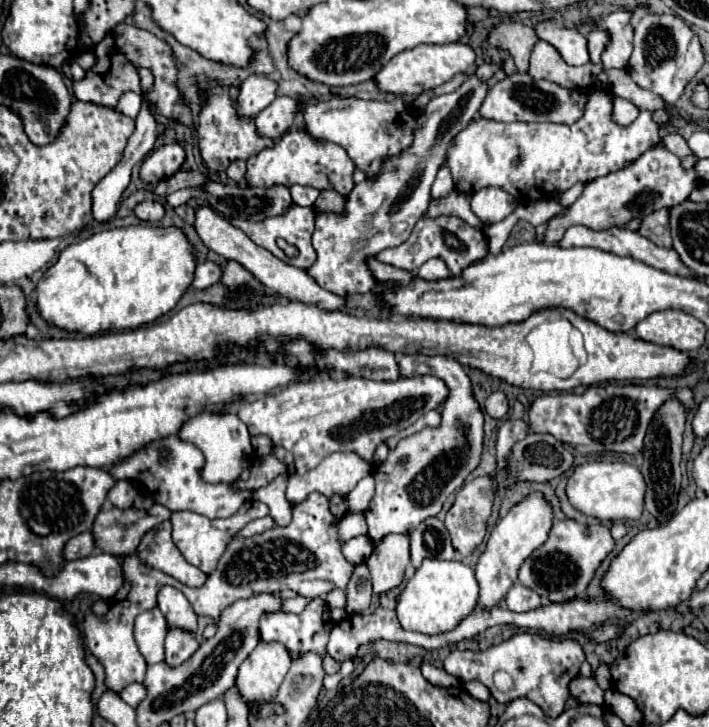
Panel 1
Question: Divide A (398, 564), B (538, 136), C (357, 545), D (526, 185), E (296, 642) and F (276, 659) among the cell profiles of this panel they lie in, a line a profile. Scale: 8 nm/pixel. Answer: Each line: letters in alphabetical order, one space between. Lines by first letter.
A
B D
C
E
F

